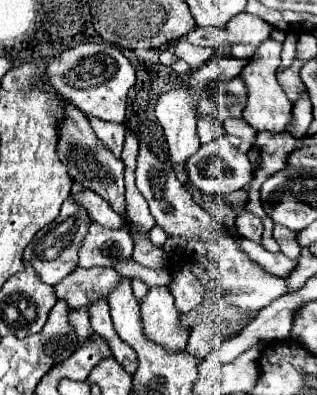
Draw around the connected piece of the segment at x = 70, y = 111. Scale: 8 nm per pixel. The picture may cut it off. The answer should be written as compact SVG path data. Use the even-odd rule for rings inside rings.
M64 103L64 121L58 141L58 157L68 167L68 175L74 183L84 185L86 189L96 191L100 197L106 199L110 206L120 215L126 215L126 201L124 198L124 163L114 157L114 153L104 147L104 143L92 131L90 119L80 113L72 103Z

